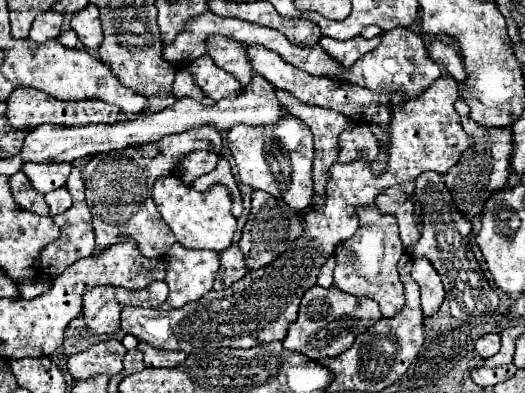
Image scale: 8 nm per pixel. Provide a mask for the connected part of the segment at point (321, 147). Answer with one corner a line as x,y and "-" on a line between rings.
276,90
280,106
284,106
292,116
300,118
314,134
314,160
312,178
314,182
314,204
324,196
324,176
328,176
328,168
338,158
338,136
340,132
352,128
352,120
340,116
338,112
328,112
324,108
308,106
296,100
286,90

